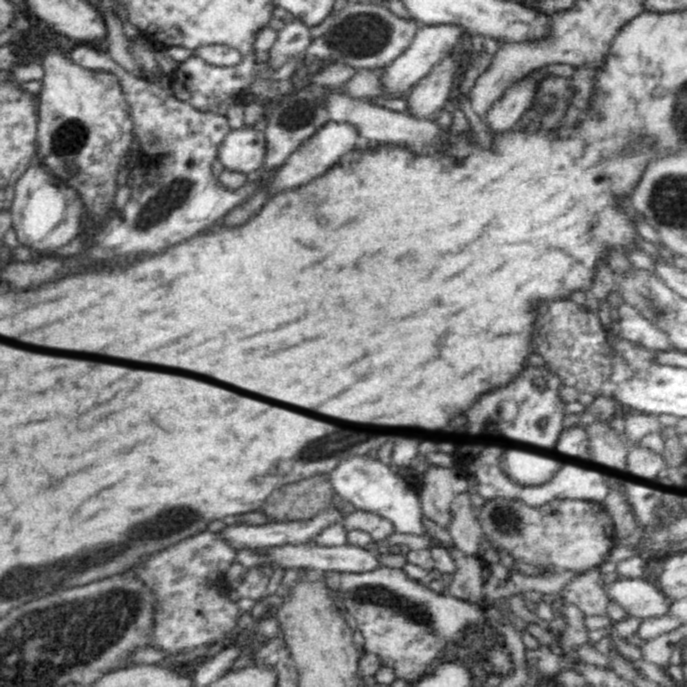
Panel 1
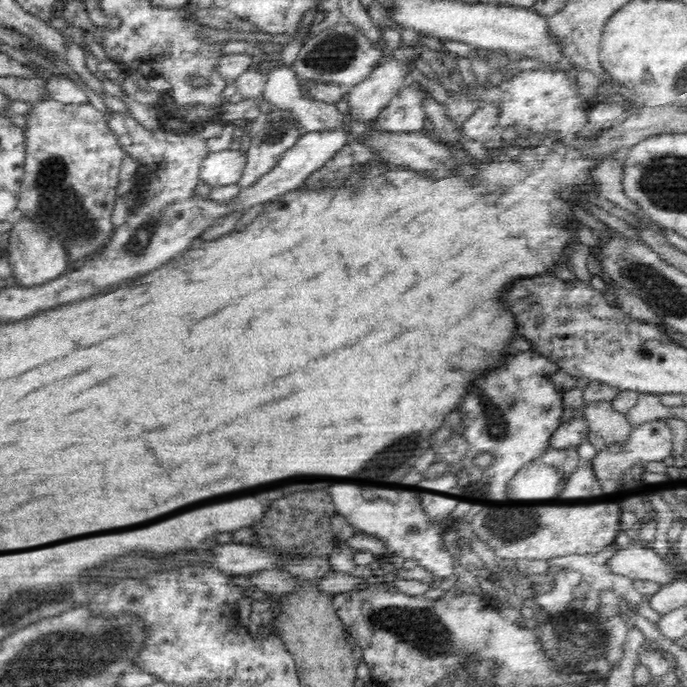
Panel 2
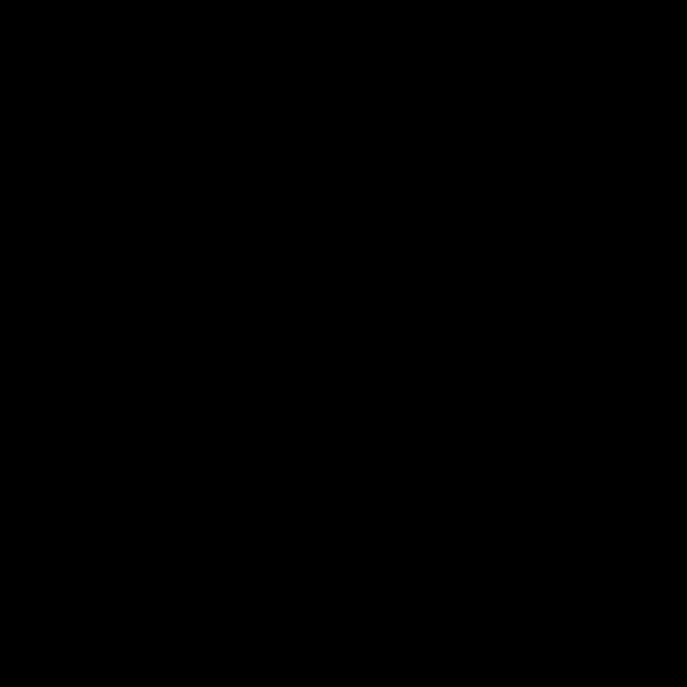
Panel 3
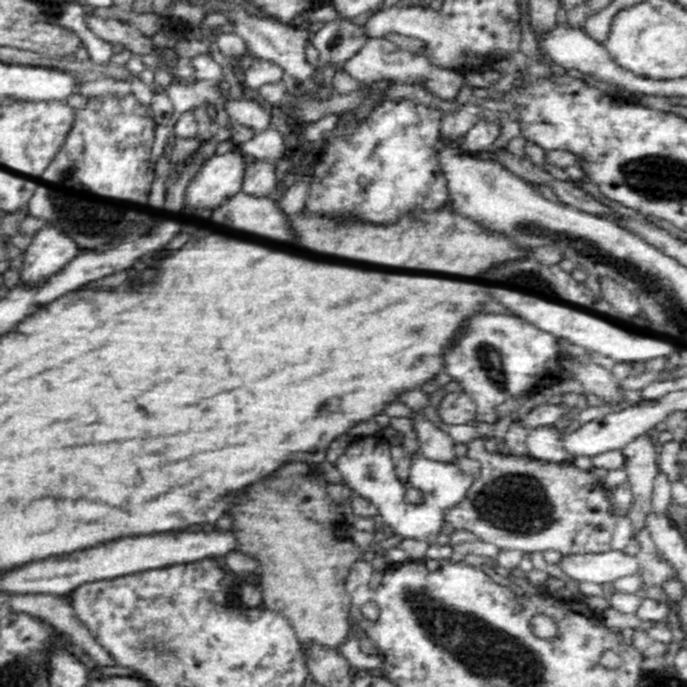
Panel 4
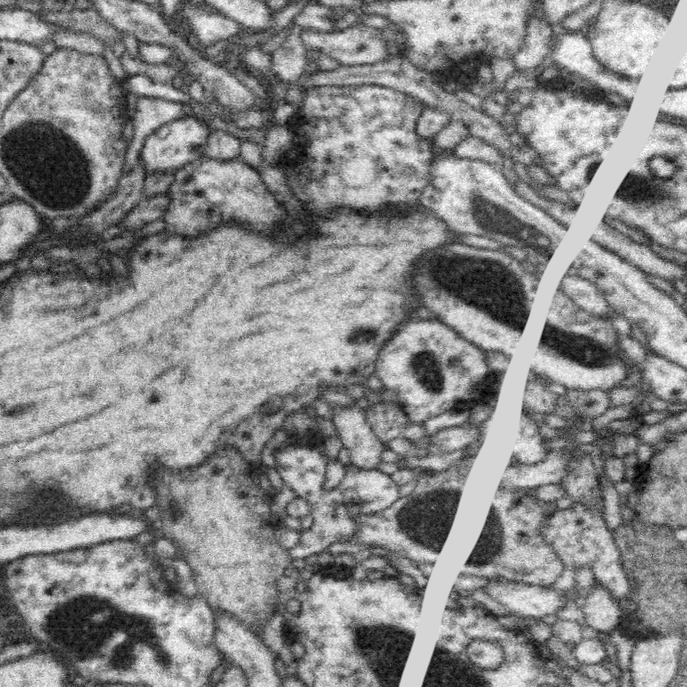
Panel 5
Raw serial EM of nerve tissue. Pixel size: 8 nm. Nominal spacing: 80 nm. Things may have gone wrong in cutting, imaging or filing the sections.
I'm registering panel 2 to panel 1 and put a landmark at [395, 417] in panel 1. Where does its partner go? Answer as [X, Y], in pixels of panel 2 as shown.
[401, 422]

